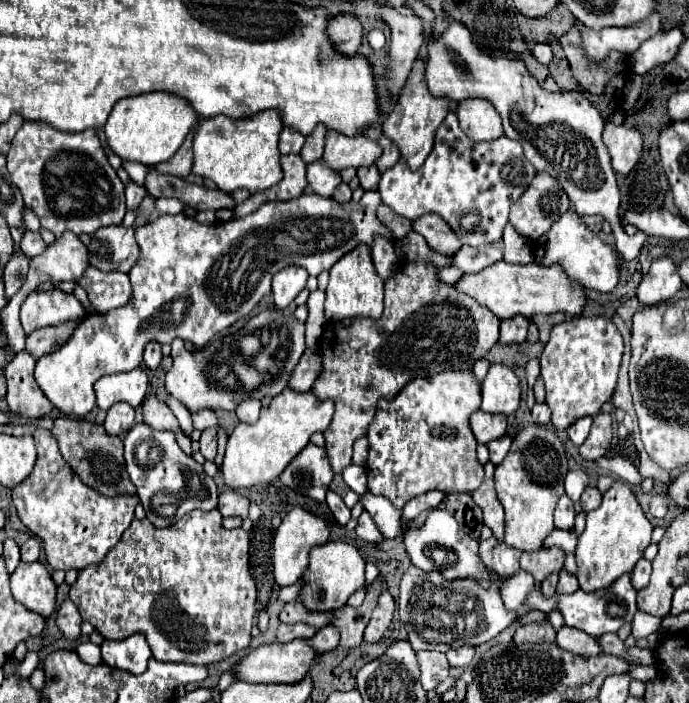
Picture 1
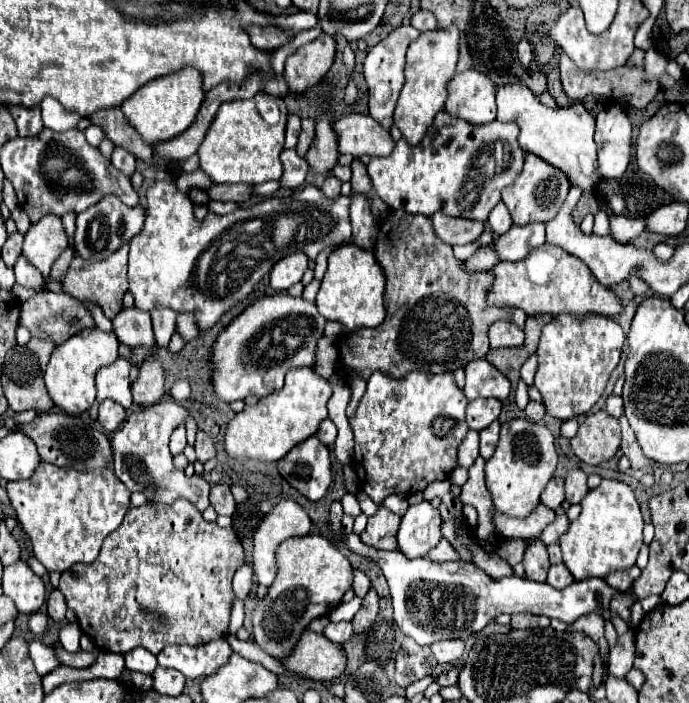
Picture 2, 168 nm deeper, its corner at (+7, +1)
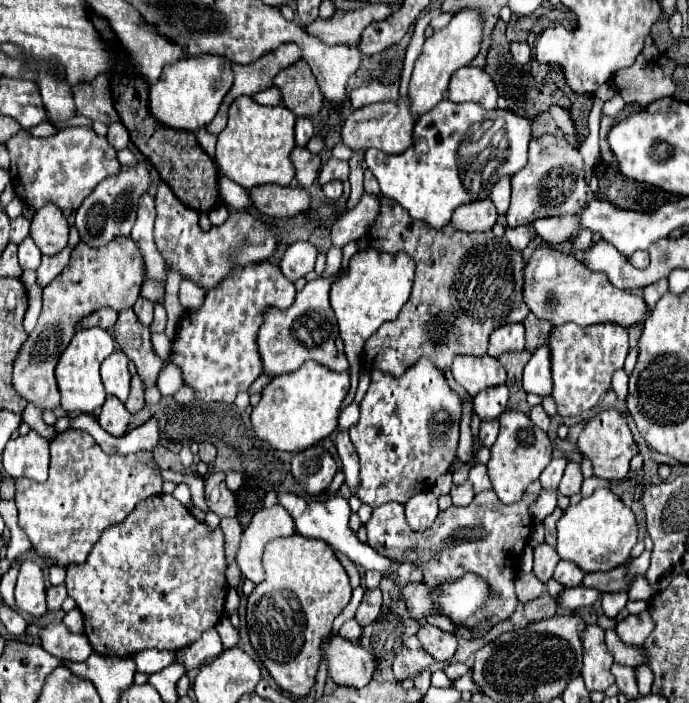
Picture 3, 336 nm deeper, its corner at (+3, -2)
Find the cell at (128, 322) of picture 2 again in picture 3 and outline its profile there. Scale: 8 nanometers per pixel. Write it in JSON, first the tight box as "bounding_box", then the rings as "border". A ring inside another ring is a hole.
{"bounding_box":[134,297,154,327],"border":[[[138,297],[138,301],[134,303],[134,313],[136,313],[138,321],[140,321],[144,327],[150,327],[150,323],[152,323],[152,313],[154,313],[154,303],[148,301],[148,299]]]}

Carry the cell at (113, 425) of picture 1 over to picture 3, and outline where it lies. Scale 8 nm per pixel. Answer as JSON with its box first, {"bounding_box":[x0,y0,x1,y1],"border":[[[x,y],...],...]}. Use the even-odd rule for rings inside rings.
{"bounding_box":[98,395,130,435],"border":[[[108,395],[106,403],[102,405],[102,411],[98,415],[98,423],[104,431],[108,431],[110,435],[124,435],[126,433],[126,427],[128,427],[128,421],[130,421],[130,411],[124,407],[124,403],[114,397],[114,395]]]}

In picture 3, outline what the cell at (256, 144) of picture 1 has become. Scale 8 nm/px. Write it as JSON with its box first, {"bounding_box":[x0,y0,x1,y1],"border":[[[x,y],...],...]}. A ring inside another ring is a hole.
{"bounding_box":[214,97,296,189],"border":[[[238,97],[228,111],[228,125],[218,135],[214,163],[222,175],[236,181],[244,189],[256,185],[288,185],[294,179],[290,151],[294,149],[296,115],[286,107],[266,107],[252,97]]]}

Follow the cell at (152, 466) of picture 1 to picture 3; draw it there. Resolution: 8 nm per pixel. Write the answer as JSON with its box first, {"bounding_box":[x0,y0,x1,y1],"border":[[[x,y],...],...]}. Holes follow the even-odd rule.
{"bounding_box":[72,415,160,455],"border":[[[80,415],[72,419],[72,427],[90,433],[108,455],[134,455],[140,451],[154,453],[160,445],[160,415],[150,417],[144,425],[134,427],[122,437],[108,435],[92,415]]]}

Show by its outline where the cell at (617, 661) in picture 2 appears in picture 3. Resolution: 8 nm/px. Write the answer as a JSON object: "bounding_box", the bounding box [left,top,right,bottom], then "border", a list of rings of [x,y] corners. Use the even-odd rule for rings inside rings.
{"bounding_box":[616,611,654,647],"border":[[[644,611],[642,615],[628,615],[628,619],[620,621],[616,627],[616,633],[622,639],[622,643],[626,643],[630,647],[640,647],[646,641],[646,637],[650,635],[650,631],[654,629],[652,625],[654,623],[650,619],[650,613]]]}

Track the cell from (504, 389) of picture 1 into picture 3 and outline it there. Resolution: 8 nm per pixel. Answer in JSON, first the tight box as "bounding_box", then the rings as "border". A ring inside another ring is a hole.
{"bounding_box":[452,355,506,397],"border":[[[460,355],[452,363],[452,375],[454,379],[474,397],[484,389],[498,387],[506,383],[506,371],[498,363],[496,357],[482,355],[482,357],[468,357]]]}

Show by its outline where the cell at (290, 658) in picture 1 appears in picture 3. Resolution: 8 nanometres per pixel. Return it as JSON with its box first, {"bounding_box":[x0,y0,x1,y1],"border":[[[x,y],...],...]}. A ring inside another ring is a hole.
{"bounding_box":[322,635,374,687],"border":[[[328,635],[322,643],[322,657],[328,661],[328,677],[336,685],[364,687],[374,675],[374,657],[358,643]]]}

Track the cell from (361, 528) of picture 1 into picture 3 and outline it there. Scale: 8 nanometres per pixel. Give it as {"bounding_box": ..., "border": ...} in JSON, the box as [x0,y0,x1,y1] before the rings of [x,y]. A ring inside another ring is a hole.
{"bounding_box":[366,481,542,637],"border":[[[536,481],[534,487],[526,493],[526,499],[516,505],[502,505],[502,501],[494,495],[494,491],[486,491],[486,495],[476,495],[474,501],[468,507],[450,507],[446,511],[440,511],[434,527],[424,533],[410,531],[406,519],[404,519],[404,505],[400,503],[386,503],[378,509],[374,509],[370,521],[366,523],[368,531],[368,543],[382,555],[398,561],[414,561],[422,563],[422,569],[426,571],[424,583],[446,583],[450,579],[458,579],[458,575],[464,575],[466,571],[474,571],[482,575],[486,581],[492,583],[494,591],[502,595],[502,603],[494,603],[490,611],[482,611],[474,623],[466,623],[466,627],[480,627],[482,631],[476,637],[486,635],[486,631],[496,625],[498,621],[508,619],[516,605],[516,593],[512,583],[512,559],[520,557],[522,549],[526,547],[526,539],[532,531],[532,515],[530,507],[538,499],[542,485]]]}

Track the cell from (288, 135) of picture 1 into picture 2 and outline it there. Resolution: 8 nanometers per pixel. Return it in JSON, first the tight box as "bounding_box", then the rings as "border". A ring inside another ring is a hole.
{"bounding_box":[286,114,300,148],"border":[[[290,114],[288,116],[288,124],[286,124],[286,148],[296,148],[298,142],[298,134],[300,134],[300,116],[298,114]]]}

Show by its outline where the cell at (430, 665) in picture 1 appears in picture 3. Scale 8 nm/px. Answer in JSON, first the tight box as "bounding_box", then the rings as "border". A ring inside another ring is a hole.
{"bounding_box":[392,635,434,681],"border":[[[412,635],[410,639],[406,639],[402,651],[396,655],[396,659],[392,663],[392,671],[394,671],[394,677],[398,681],[404,681],[408,677],[420,675],[432,663],[434,663],[434,657],[428,651],[424,651],[424,647],[420,645],[418,637]]]}

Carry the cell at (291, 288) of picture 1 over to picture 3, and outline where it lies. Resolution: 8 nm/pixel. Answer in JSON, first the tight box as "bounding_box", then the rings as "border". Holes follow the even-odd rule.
{"bounding_box":[280,241,316,281],"border":[[[296,241],[292,243],[282,261],[280,261],[280,271],[284,273],[284,277],[288,281],[298,281],[300,277],[306,277],[312,269],[314,269],[314,263],[316,263],[316,247],[308,241]]]}

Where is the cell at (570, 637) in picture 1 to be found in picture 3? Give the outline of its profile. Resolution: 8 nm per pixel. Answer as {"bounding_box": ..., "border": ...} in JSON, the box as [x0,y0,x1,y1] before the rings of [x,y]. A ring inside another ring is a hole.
{"bounding_box":[606,631,642,667],"border":[[[608,631],[608,633],[606,633],[606,647],[608,647],[608,651],[612,653],[614,663],[628,665],[628,667],[636,667],[636,665],[642,663],[642,661],[640,661],[642,647],[628,647],[628,645],[624,645],[624,643],[618,639],[616,631]]]}

